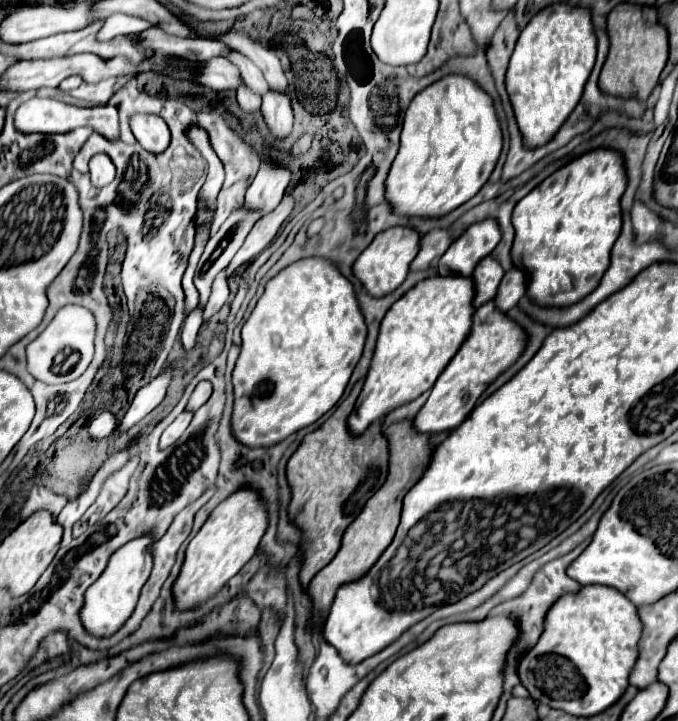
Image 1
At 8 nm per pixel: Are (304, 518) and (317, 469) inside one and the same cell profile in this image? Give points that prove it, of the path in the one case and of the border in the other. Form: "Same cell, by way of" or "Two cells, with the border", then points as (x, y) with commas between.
Same cell, by way of (311, 503)

